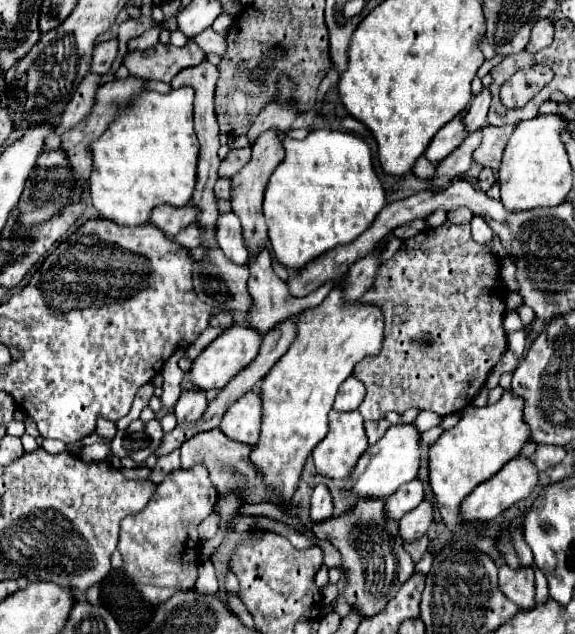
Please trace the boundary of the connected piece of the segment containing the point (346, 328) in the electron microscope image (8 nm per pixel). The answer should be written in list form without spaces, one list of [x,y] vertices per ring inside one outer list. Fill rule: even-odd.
[[[334,287],[320,305],[312,309],[304,309],[296,317],[298,317],[298,323],[296,323],[294,343],[262,379],[262,385],[260,385],[262,433],[258,443],[252,445],[252,453],[250,453],[250,461],[262,475],[264,485],[272,487],[274,497],[278,497],[278,501],[270,499],[272,503],[278,503],[278,507],[292,503],[306,457],[312,453],[316,443],[326,437],[328,411],[332,409],[340,383],[344,383],[352,375],[352,369],[358,361],[362,361],[366,355],[376,355],[380,351],[382,335],[384,335],[382,311],[374,305],[362,305],[360,301],[352,305],[342,303],[342,287]]]

